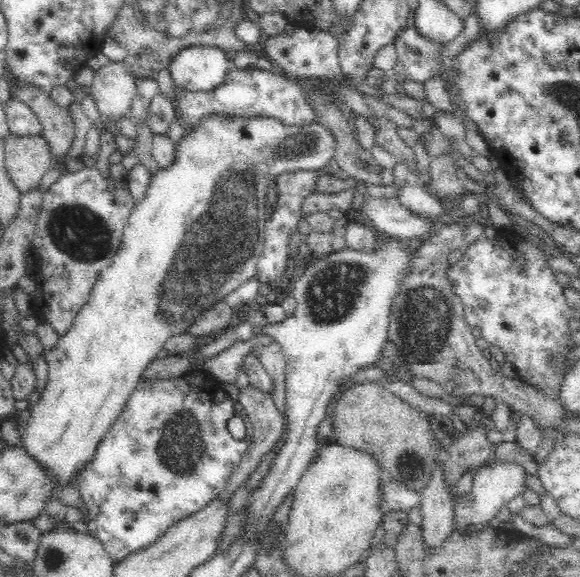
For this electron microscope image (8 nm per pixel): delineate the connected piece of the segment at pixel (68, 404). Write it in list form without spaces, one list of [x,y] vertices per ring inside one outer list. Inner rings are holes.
[[[210,117],[202,123],[202,127],[194,129],[192,133],[185,133],[179,143],[176,145],[176,161],[174,165],[168,165],[165,169],[158,169],[158,175],[152,175],[150,187],[146,191],[146,197],[137,201],[135,208],[132,210],[130,217],[123,231],[123,241],[115,261],[100,273],[99,281],[92,289],[90,300],[87,305],[80,309],[73,321],[72,327],[59,336],[55,347],[44,352],[46,363],[48,363],[48,382],[46,388],[40,394],[40,399],[36,405],[30,409],[30,417],[24,423],[24,427],[18,429],[19,446],[23,449],[25,455],[45,471],[45,475],[53,481],[53,486],[45,499],[46,502],[58,498],[58,493],[64,487],[70,487],[72,481],[80,476],[80,473],[92,463],[98,445],[102,437],[109,430],[109,427],[116,421],[120,412],[124,409],[130,394],[138,386],[143,377],[143,371],[155,359],[156,354],[163,348],[164,342],[172,335],[179,334],[191,326],[196,317],[216,303],[224,300],[229,293],[235,291],[240,285],[258,275],[258,264],[263,253],[265,242],[265,189],[267,183],[272,179],[282,175],[284,172],[295,172],[298,170],[317,171],[328,165],[328,161],[335,157],[336,153],[336,136],[330,128],[312,120],[301,126],[282,125],[279,121],[269,119],[268,117],[252,117],[252,119],[221,119],[221,117]]]

